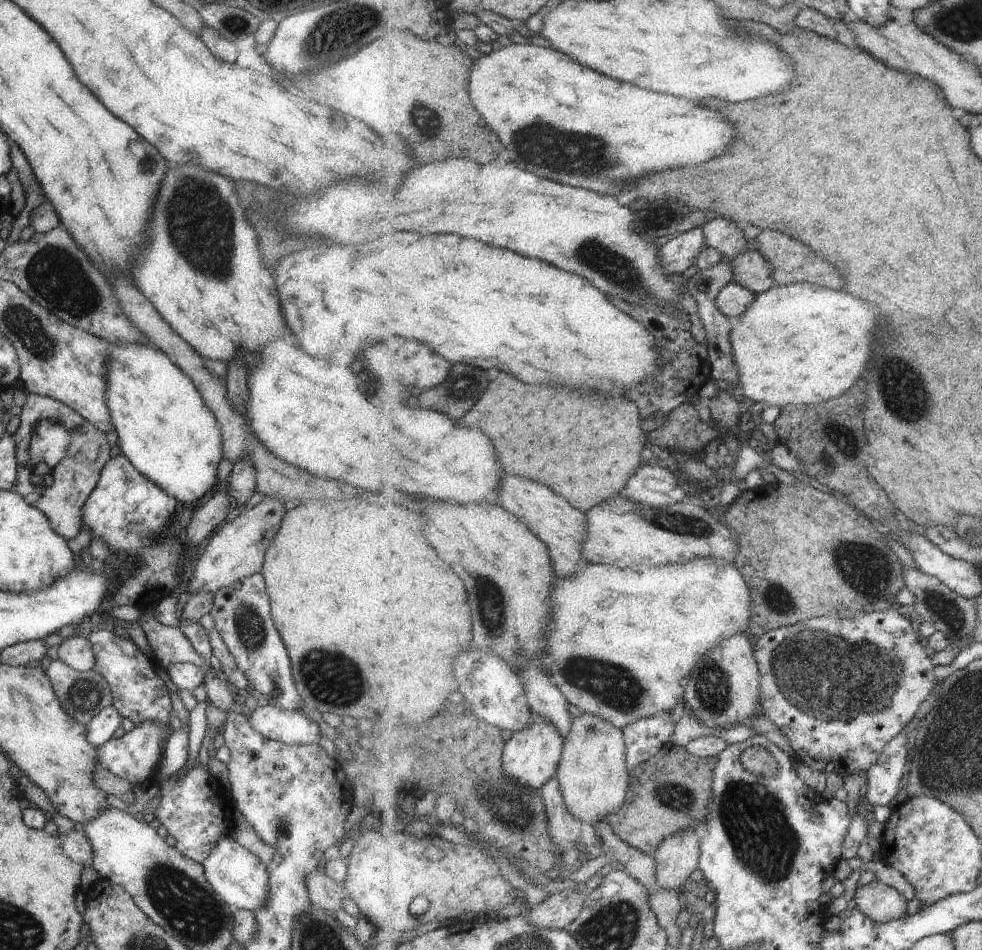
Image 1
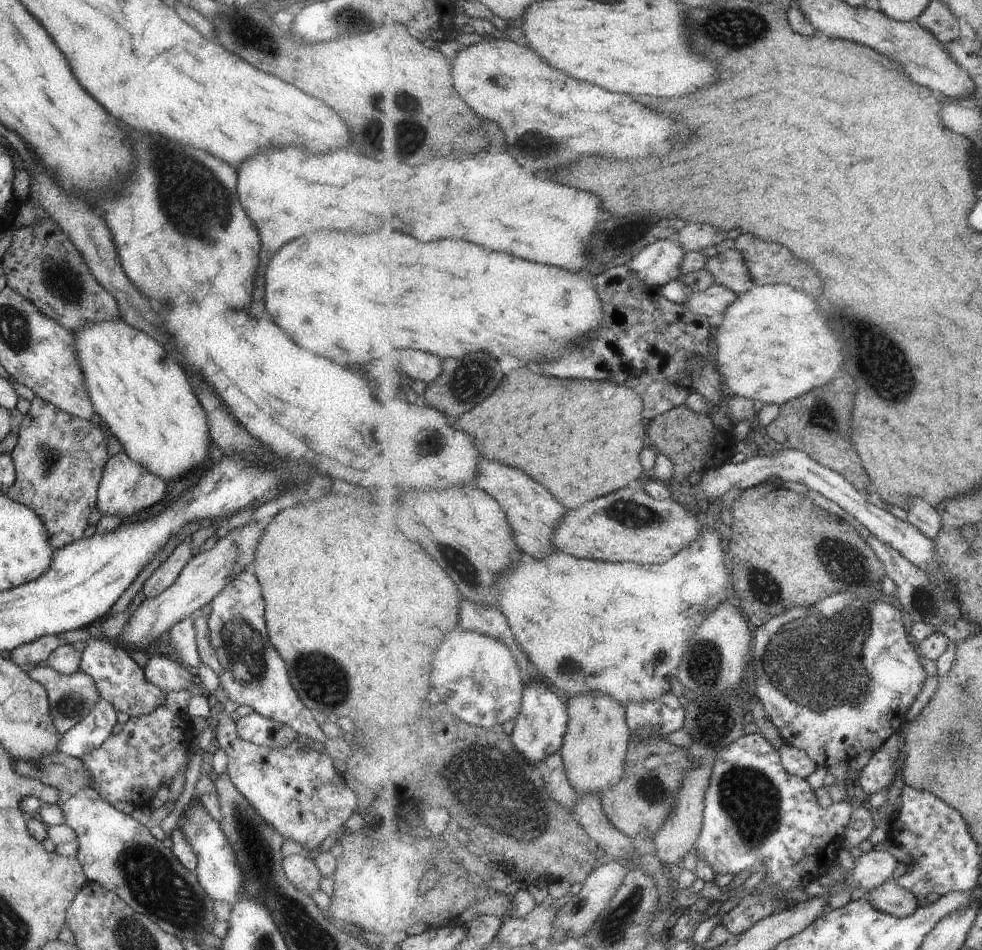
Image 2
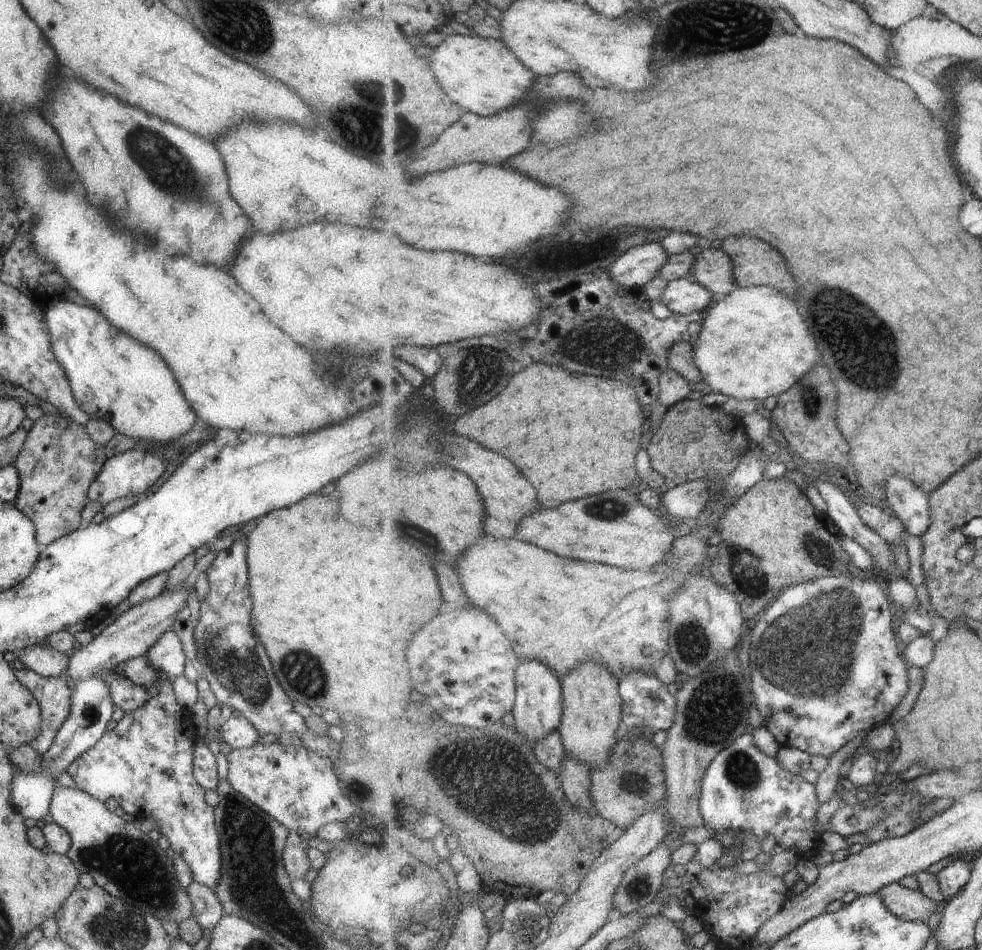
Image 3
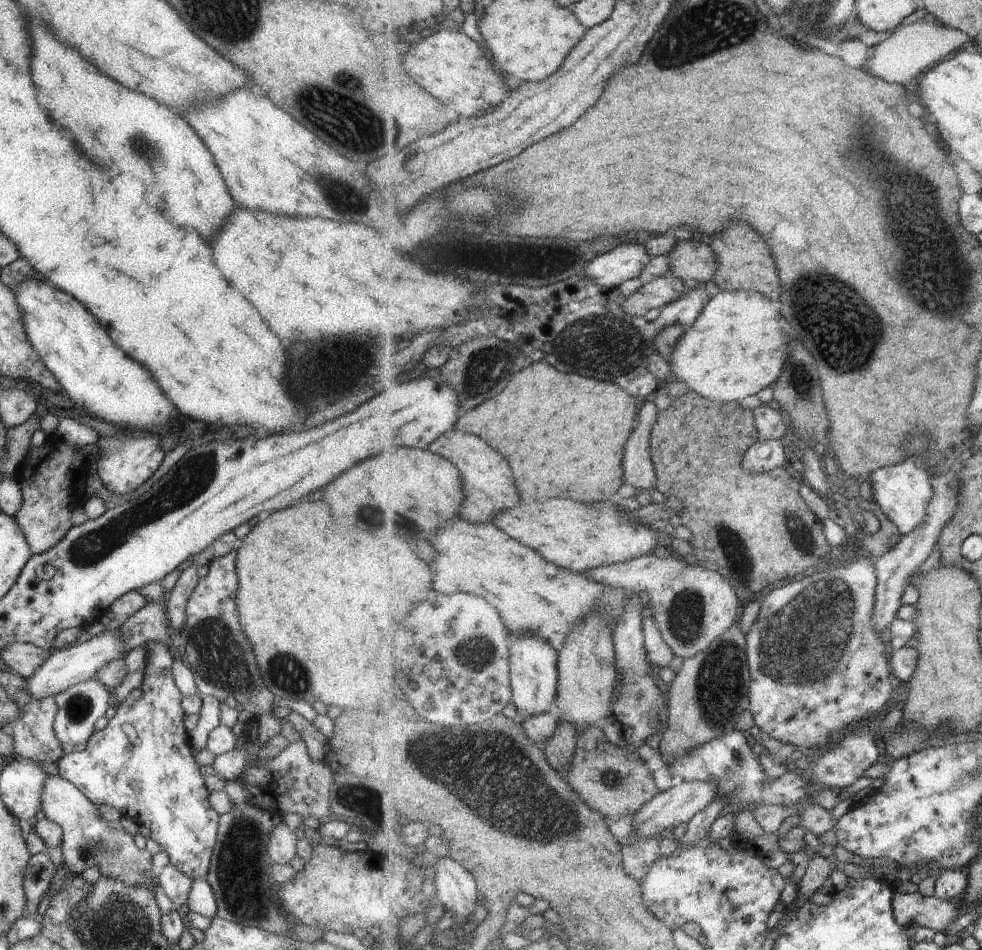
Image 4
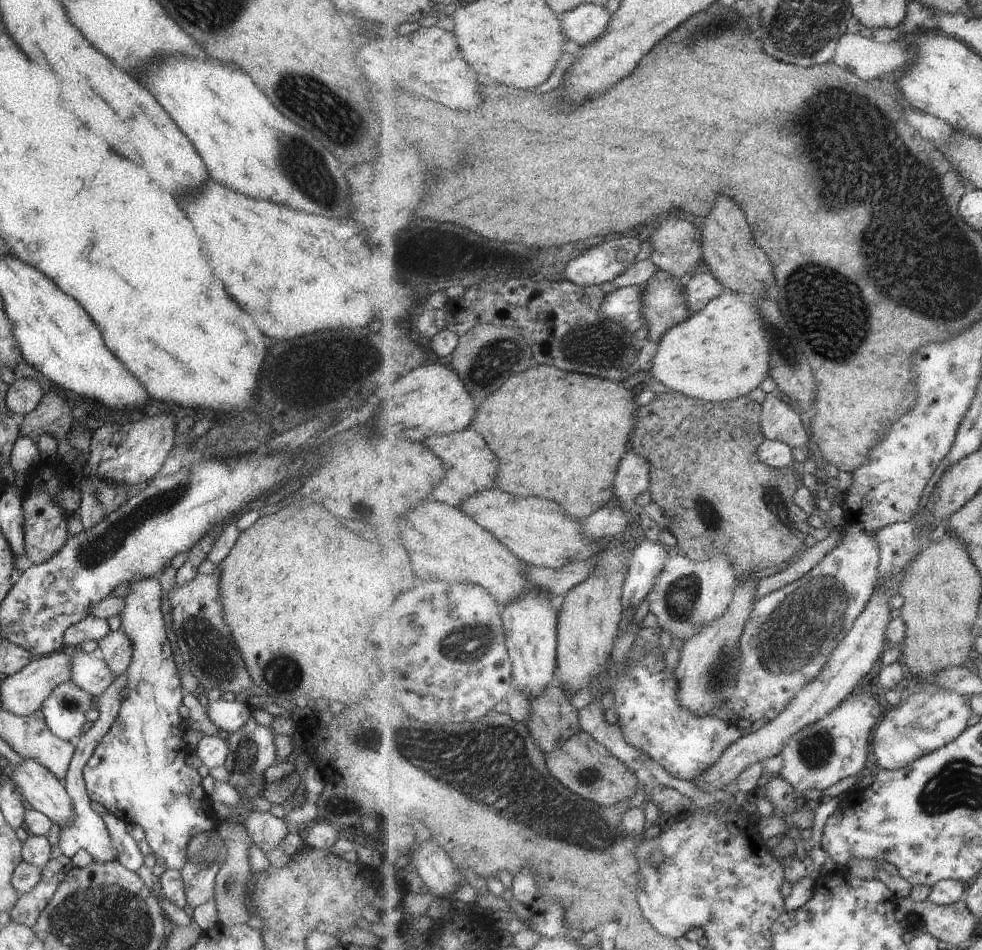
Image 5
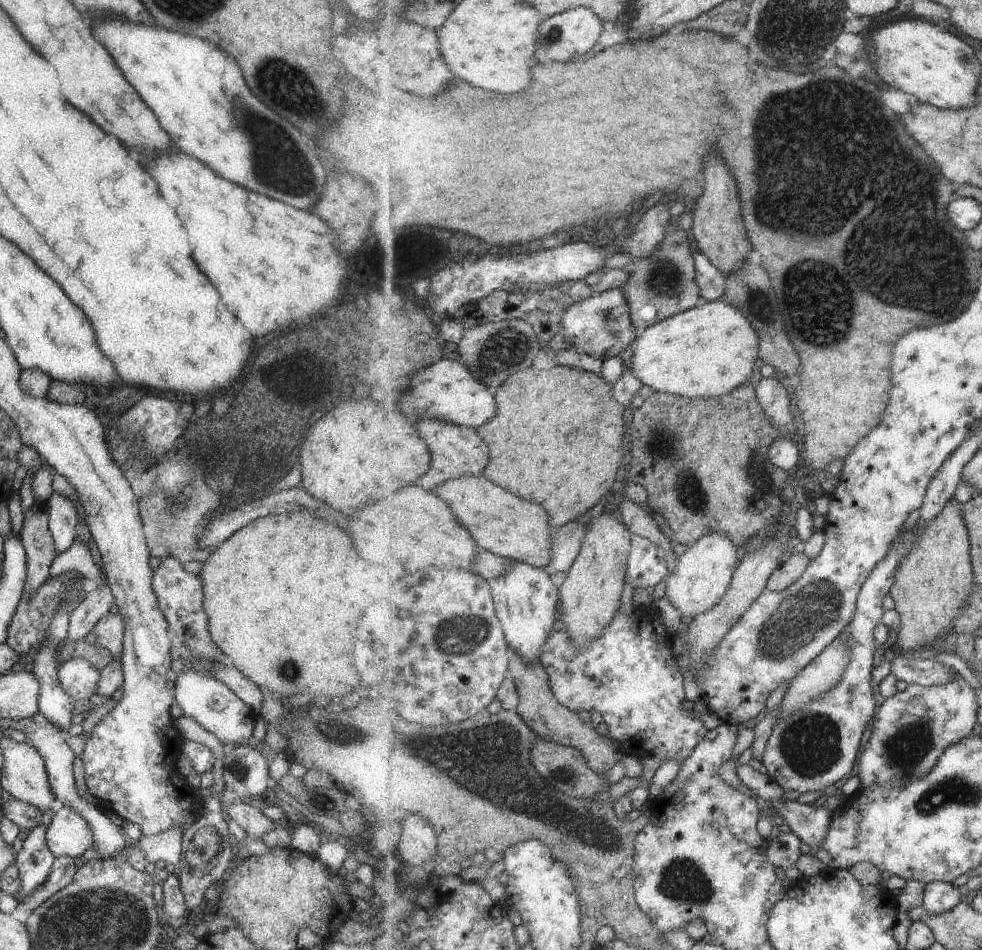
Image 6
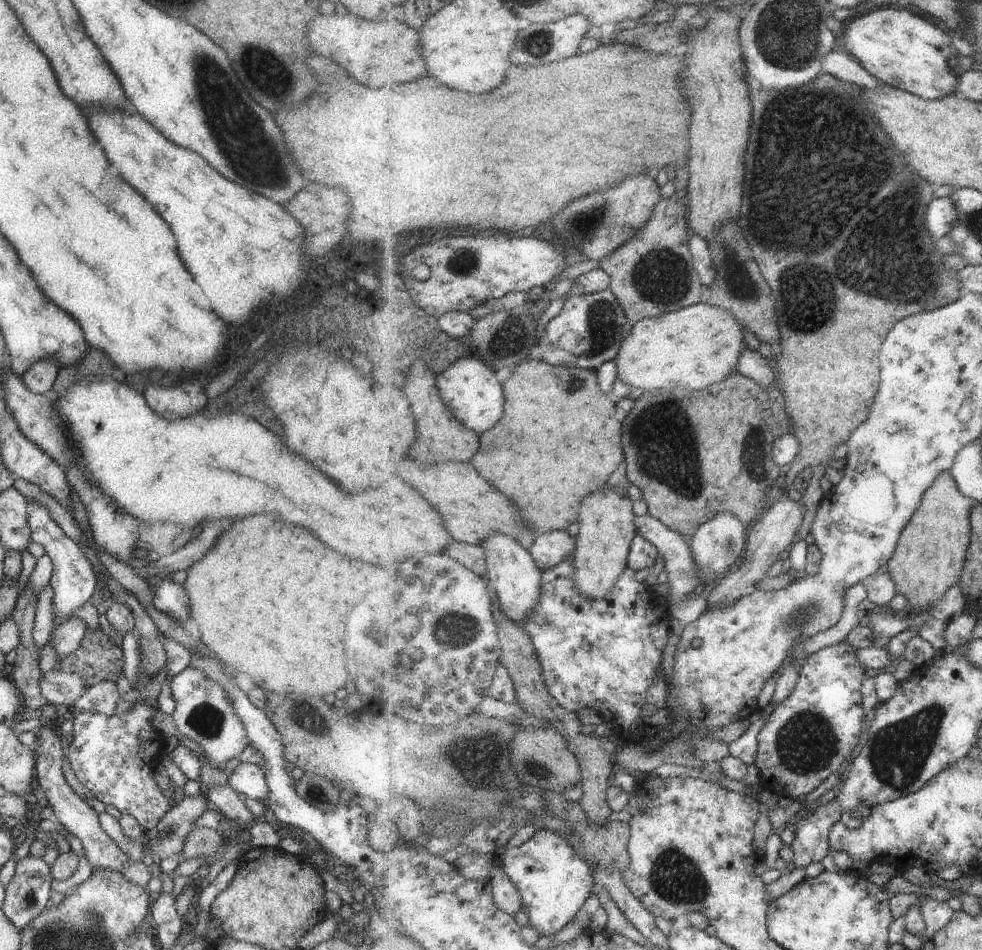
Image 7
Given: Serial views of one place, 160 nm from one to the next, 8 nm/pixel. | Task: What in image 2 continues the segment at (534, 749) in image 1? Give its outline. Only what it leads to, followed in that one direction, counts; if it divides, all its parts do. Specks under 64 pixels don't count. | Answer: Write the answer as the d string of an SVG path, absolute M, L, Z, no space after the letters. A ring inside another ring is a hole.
M531 682L525 686L522 711L511 733L512 743L517 752L520 752L533 766L537 766L561 750L568 731L570 713L567 704L563 704L559 696L551 692L551 688L547 688L545 684Z

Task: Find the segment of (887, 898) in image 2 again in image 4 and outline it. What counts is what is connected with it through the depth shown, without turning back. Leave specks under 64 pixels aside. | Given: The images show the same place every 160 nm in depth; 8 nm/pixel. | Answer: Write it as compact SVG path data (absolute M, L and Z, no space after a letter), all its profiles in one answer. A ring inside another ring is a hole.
M920 892L895 893L894 915L900 925L925 926L946 933L946 928L959 918L959 904L939 897L926 897Z

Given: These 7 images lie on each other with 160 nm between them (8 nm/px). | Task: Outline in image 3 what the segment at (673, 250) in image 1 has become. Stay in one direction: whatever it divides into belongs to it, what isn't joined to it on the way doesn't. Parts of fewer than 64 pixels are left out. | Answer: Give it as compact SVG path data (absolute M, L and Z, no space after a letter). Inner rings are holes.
M645 243L619 256L611 264L609 272L624 287L641 290L643 284L659 277L670 256L661 243Z

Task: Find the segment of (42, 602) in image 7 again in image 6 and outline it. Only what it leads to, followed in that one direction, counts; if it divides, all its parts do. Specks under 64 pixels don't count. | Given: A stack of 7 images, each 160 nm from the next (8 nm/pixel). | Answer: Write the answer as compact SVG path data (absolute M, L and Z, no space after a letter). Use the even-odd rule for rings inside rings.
M74 538L72 545L62 553L58 553L52 560L48 576L59 576L63 572L76 571L91 586L106 584L106 578L101 569L97 569L92 562L87 545Z

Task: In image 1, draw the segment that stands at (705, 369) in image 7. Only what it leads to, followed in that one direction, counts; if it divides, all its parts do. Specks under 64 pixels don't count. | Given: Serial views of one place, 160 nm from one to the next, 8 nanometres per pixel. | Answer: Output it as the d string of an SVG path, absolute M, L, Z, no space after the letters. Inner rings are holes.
M817 284L779 285L758 294L730 334L735 362L741 373L743 394L764 406L814 405L849 392L863 376L871 360L873 332L879 330L879 310L875 304L859 300L847 292L835 292Z

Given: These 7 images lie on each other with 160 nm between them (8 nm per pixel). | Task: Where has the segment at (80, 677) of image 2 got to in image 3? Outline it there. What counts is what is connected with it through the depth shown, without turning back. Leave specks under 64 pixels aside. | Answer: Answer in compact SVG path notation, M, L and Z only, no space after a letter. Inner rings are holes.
M29 669L14 671L15 678L31 692L40 706L40 731L29 746L42 755L70 711L73 683L67 677L42 677Z

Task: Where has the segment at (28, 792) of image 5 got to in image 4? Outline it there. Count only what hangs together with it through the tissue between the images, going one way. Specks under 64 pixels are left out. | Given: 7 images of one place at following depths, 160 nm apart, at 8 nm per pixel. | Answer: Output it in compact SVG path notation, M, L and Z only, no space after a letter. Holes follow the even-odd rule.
M46 776L40 790L40 810L44 817L57 823L62 832L62 864L73 875L97 866L104 877L117 879L130 887L153 888L152 877L157 876L157 869L151 865L151 856L144 848L137 848L133 835L123 831L119 823L107 822L99 816L97 805L89 802L72 782L59 776Z

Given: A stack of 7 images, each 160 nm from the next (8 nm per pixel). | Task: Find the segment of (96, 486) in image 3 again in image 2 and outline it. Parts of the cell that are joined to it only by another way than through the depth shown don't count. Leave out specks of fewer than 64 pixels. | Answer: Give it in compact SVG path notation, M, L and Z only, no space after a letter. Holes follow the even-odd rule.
M119 452L105 461L96 492L96 508L101 516L118 516L120 520L129 518L135 512L159 502L165 496L165 484L166 481L161 477L151 474L140 464L133 462L125 452Z

